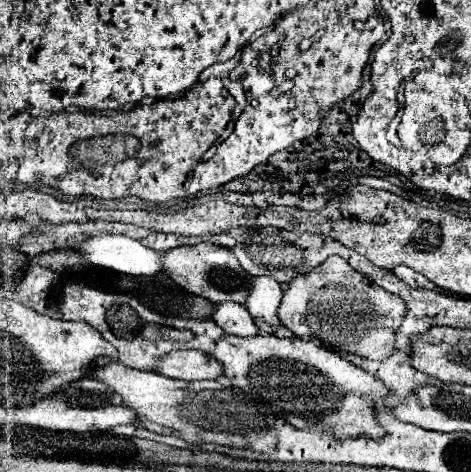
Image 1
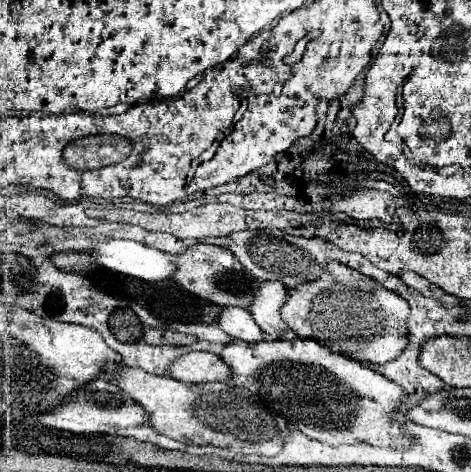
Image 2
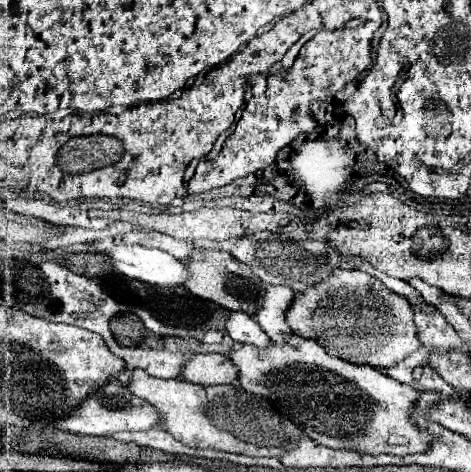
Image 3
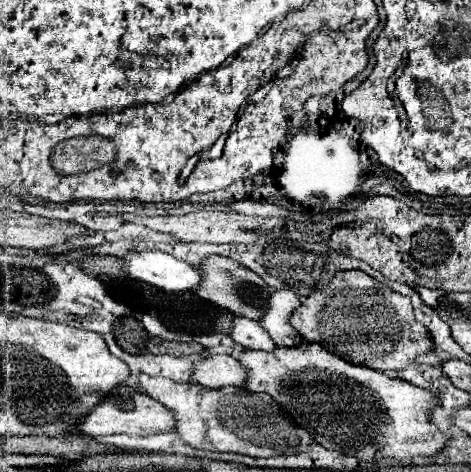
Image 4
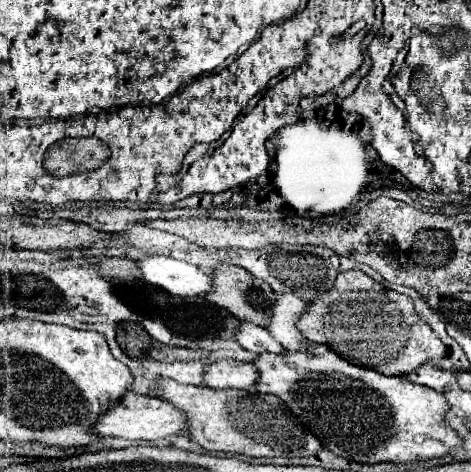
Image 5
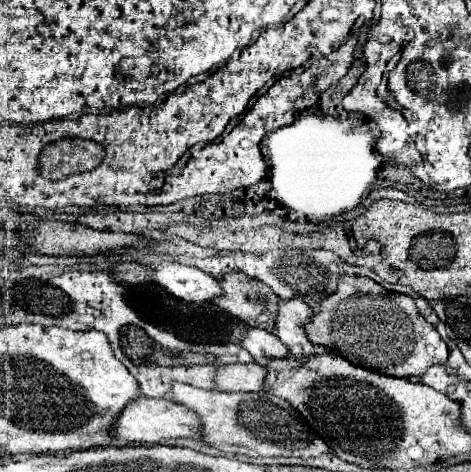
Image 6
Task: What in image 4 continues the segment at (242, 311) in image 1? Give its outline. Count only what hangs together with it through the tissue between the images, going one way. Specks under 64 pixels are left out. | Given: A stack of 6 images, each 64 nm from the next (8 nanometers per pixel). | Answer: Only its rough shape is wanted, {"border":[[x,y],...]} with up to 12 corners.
{"border":[[244,316],[232,320],[232,340],[244,348],[272,352],[274,340]]}

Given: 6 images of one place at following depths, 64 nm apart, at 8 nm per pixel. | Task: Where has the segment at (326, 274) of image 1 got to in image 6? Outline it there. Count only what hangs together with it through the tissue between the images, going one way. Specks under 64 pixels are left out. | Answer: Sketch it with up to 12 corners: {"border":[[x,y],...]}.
{"border":[[366,276],[338,288],[306,336],[348,362],[416,378],[448,360],[414,298]]}

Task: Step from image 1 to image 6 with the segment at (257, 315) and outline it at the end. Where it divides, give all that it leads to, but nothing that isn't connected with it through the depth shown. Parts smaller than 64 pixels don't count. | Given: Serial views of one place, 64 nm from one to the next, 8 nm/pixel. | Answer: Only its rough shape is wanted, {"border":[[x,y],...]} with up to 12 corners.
{"border":[[280,300],[274,336],[292,356],[310,356],[302,300]]}

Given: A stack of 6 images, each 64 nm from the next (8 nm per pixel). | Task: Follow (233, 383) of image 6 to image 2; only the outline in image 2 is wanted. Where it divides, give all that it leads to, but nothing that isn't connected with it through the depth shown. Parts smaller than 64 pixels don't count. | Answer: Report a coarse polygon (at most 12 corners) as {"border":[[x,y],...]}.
{"border":[[186,352],[170,364],[174,380],[226,382],[230,368],[216,354]]}

